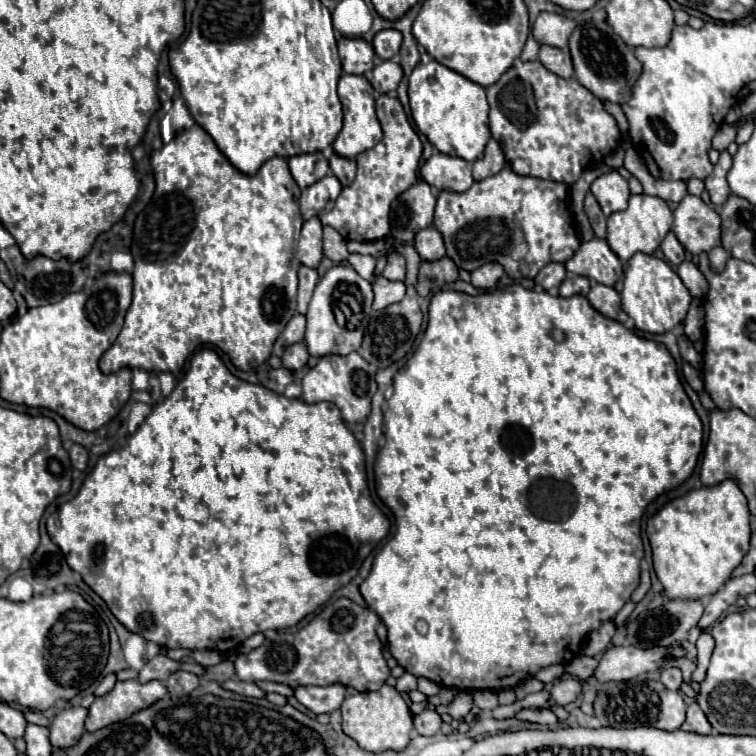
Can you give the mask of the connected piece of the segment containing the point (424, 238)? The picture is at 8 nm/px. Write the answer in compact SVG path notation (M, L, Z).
M427 227L427 229L417 233L417 237L415 237L415 249L417 249L421 261L435 261L435 259L443 259L445 257L443 237L433 227Z

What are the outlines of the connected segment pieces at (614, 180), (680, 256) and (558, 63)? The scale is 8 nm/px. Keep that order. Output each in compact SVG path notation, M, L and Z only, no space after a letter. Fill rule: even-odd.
M615 171L597 177L591 183L591 193L595 195L597 203L601 205L605 217L609 217L615 211L625 211L627 199L631 197L629 183Z
M667 233L667 237L661 243L661 251L665 253L665 257L673 263L673 265L681 265L685 261L685 249L683 245L677 241L677 237L673 233Z
M543 45L539 51L539 61L559 77L573 77L573 63L571 63L569 53L565 53L557 47Z

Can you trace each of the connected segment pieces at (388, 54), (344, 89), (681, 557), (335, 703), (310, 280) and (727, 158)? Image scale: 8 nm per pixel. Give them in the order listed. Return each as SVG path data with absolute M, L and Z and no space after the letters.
M385 29L385 31L379 31L373 39L373 49L377 53L377 57L381 61L385 59L391 59L395 53L399 53L399 47L401 47L401 33L395 31L395 29Z
M343 73L341 79L339 79L339 99L343 103L345 119L343 119L341 133L333 141L333 151L339 157L355 159L359 153L375 147L383 137L381 125L379 125L379 121L375 117L375 91L373 91L371 83L363 75L347 75L347 73Z
M727 479L715 487L701 487L689 491L685 497L679 497L667 503L659 513L647 521L647 537L653 549L653 567L655 575L663 585L667 599L703 599L717 593L729 579L731 573L739 567L745 553L749 551L751 527L749 527L749 509L747 499L737 487L735 481Z
M327 685L327 687L297 687L295 697L301 705L311 709L315 715L319 713L331 713L341 707L345 699L345 687L343 685Z
M299 267L299 295L297 295L297 313L305 315L307 305L311 301L313 289L317 285L317 269L311 267Z
M721 151L721 157L715 163L713 173L705 179L705 189L709 191L713 205L723 205L727 201L727 197L731 195L731 189L727 183L729 169L731 169L731 155L727 151Z

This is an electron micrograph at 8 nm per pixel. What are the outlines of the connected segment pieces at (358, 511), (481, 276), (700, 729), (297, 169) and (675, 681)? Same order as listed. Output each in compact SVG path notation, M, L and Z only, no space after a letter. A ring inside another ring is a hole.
M201 349L191 357L187 375L177 383L173 393L159 401L151 415L139 425L127 443L103 455L95 469L83 481L75 499L63 503L55 515L47 519L51 541L63 551L67 565L107 603L111 613L125 629L143 635L143 639L167 649L207 649L229 653L241 647L245 639L267 629L295 627L303 617L319 609L339 587L347 585L359 571L371 549L389 533L389 519L371 499L363 449L341 419L341 411L333 403L303 403L287 399L261 385L239 381L223 365L211 349Z
M487 263L471 273L471 285L477 289L493 289L503 277L503 267L499 263Z
M691 703L687 707L687 719L685 723L681 725L683 731L693 731L693 733L701 733L701 735L709 735L713 733L713 727L709 725L705 713L701 711L701 707L697 703Z
M309 153L309 155L295 155L289 159L289 169L295 179L295 183L303 187L311 187L311 183L317 183L329 173L329 163L321 153Z
M671 667L671 669L663 669L663 671L661 671L661 683L663 683L667 689L677 691L677 689L681 687L681 683L683 683L681 671L675 669L675 667Z

